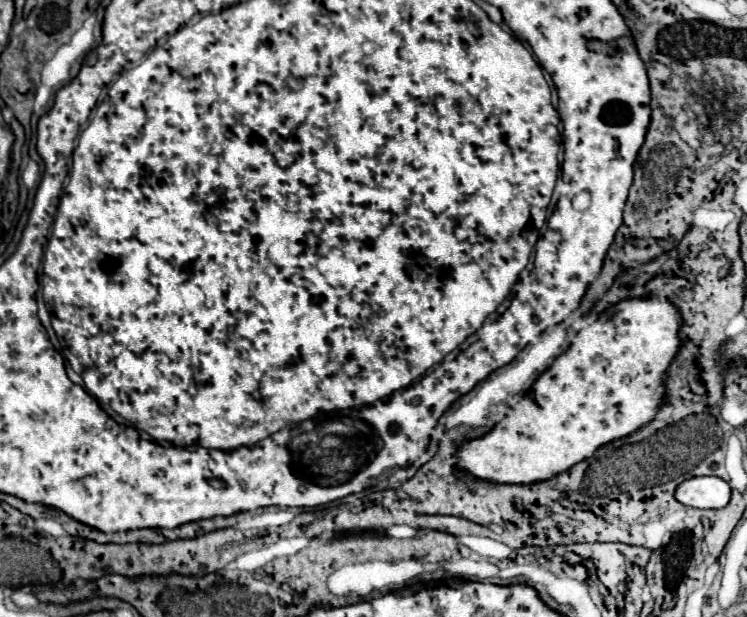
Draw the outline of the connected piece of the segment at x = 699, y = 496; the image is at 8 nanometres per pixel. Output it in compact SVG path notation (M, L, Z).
M692 477L676 489L676 499L696 509L722 509L730 503L730 485L720 477Z

